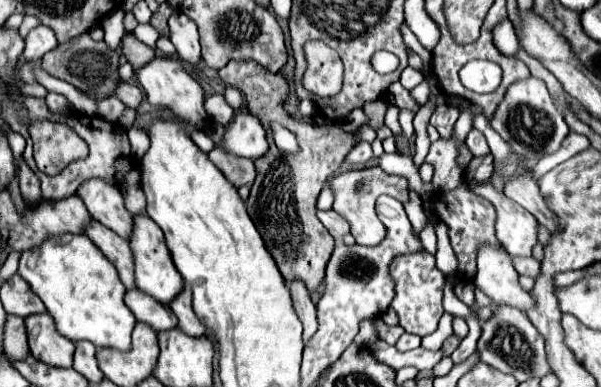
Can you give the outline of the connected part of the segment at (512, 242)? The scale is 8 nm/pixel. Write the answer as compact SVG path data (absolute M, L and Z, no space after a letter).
M466 178L466 184L468 184L468 186L476 186L476 188L474 188L476 194L480 194L482 198L486 198L486 200L490 200L490 202L494 204L496 214L498 214L498 218L496 218L496 238L498 238L498 242L500 242L512 256L532 256L532 246L536 244L536 234L538 234L538 230L536 230L536 226L538 226L536 218L534 218L530 212L526 212L522 206L518 206L516 202L510 202L504 194L496 192L490 182L478 184L478 182Z

